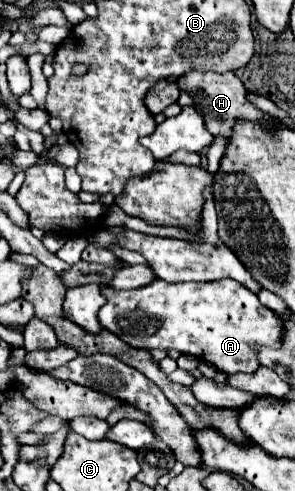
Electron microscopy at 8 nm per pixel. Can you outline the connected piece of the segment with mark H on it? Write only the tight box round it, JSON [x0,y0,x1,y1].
[178,72,264,140]

